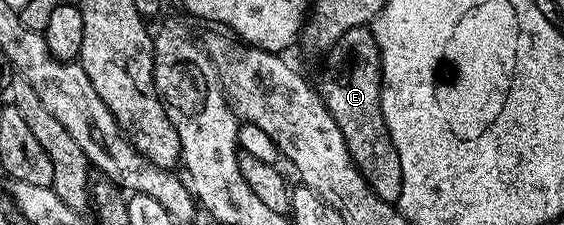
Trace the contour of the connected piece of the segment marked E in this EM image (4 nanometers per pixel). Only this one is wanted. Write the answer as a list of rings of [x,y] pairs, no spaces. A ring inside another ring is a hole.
[[[360,25],[347,31],[328,49],[327,57],[329,57],[329,66],[321,77],[321,85],[319,84],[321,99],[329,108],[335,123],[339,123],[349,154],[352,155],[357,169],[365,176],[365,181],[377,192],[378,197],[390,203],[396,203],[403,187],[403,171],[381,110],[381,52],[373,38],[372,28]]]

